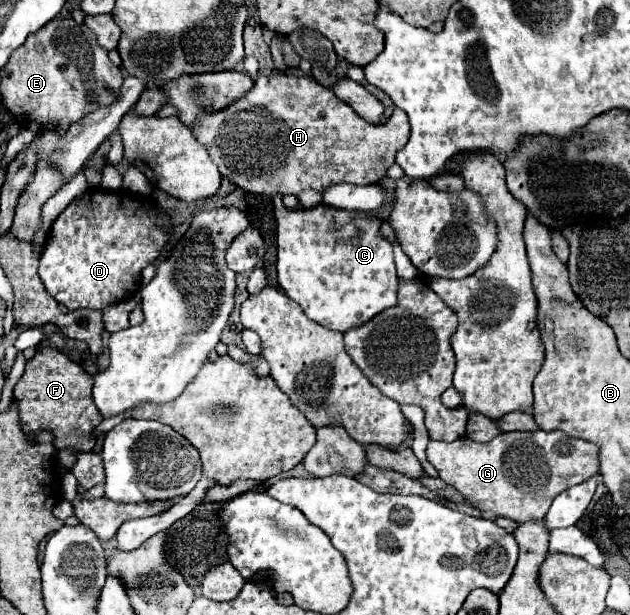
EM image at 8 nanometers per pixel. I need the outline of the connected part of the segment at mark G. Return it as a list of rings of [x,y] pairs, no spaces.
[[[541,429],[531,433],[499,433],[489,443],[477,443],[477,441],[471,441],[469,437],[457,439],[453,443],[429,441],[427,459],[439,471],[439,477],[447,485],[455,487],[465,497],[465,501],[469,501],[473,507],[481,511],[491,511],[495,515],[513,519],[517,523],[543,519],[547,513],[547,507],[553,503],[553,499],[559,493],[599,473],[599,447],[595,443],[569,437],[563,431],[547,433]]]

